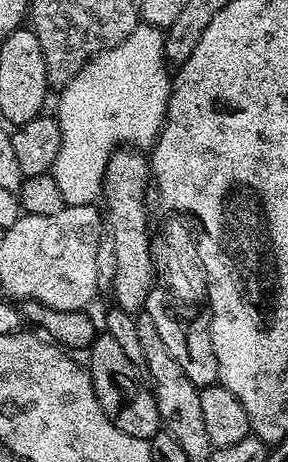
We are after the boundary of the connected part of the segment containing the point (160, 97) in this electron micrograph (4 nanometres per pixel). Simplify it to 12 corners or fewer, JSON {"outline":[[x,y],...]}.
{"outline":[[137,26],[59,91],[50,173],[101,197],[121,144],[148,148],[172,94],[163,29]]}

